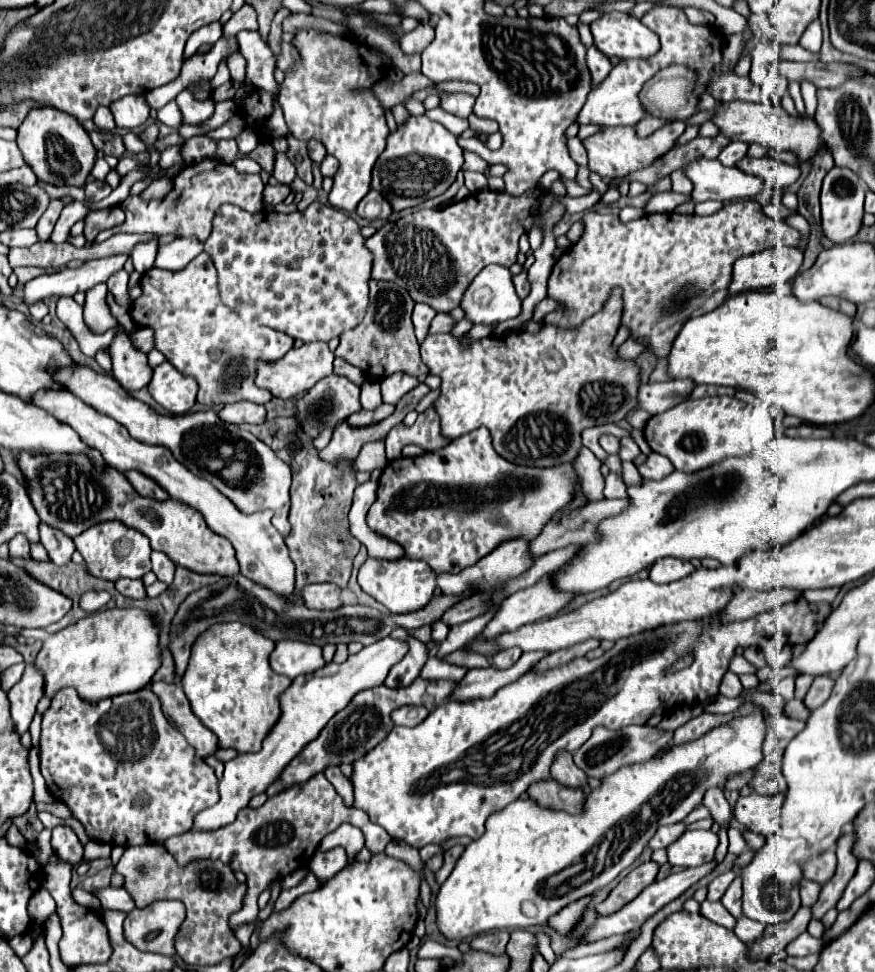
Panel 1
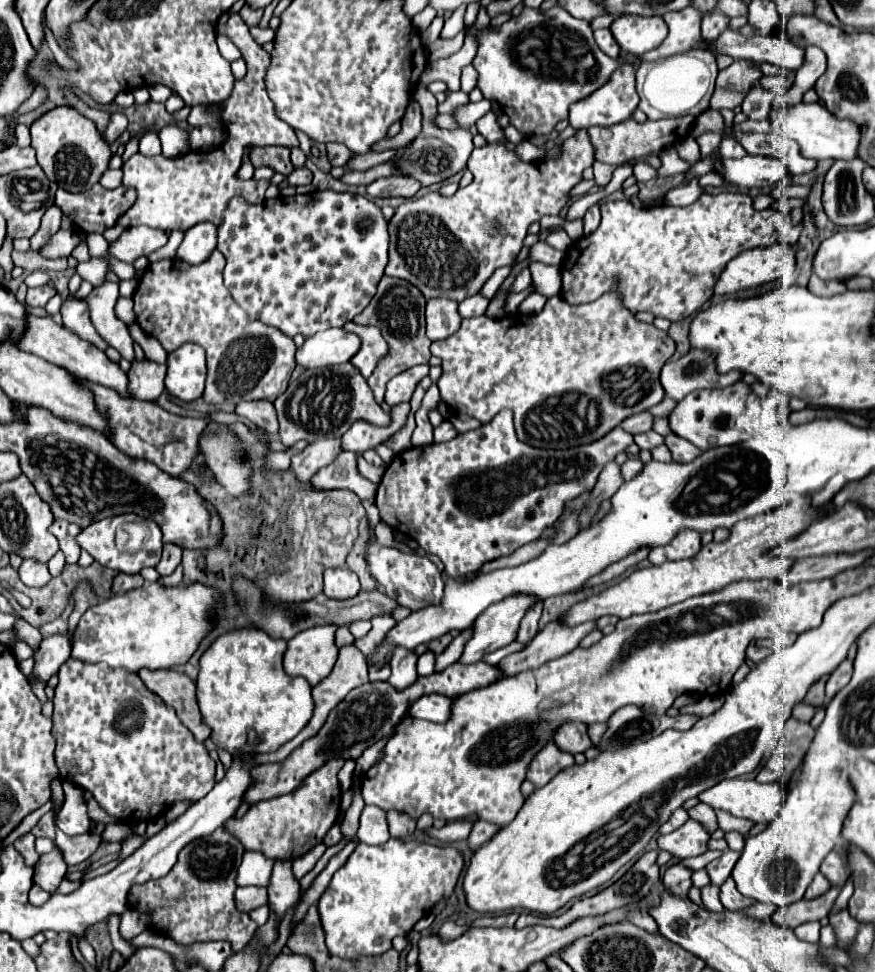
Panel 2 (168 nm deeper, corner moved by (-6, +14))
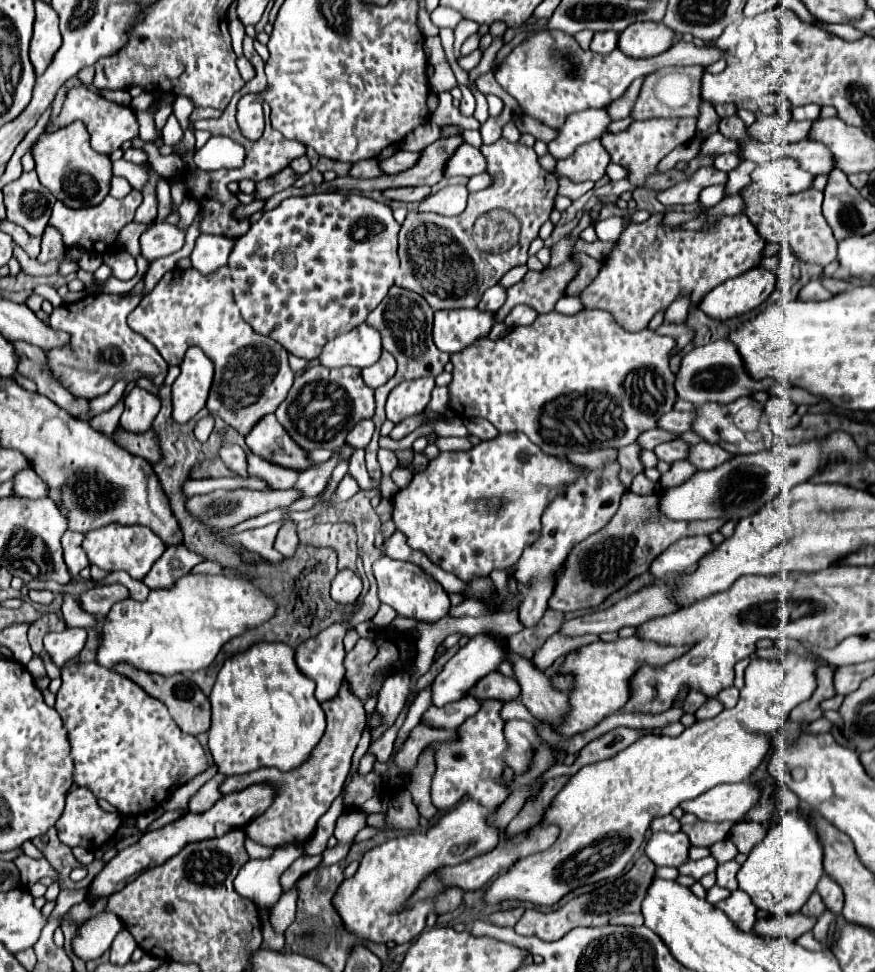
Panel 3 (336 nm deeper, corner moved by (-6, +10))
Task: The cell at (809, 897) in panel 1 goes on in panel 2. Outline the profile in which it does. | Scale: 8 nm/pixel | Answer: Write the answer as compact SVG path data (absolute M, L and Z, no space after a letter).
M818 873L818 875L814 877L814 881L810 883L810 887L806 889L804 899L814 899L814 897L820 897L822 893L826 893L826 889L830 889L830 881L826 881L826 877L822 877L822 873Z

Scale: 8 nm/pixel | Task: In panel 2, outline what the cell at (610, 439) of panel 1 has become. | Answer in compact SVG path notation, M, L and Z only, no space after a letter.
M638 413L638 415L632 415L632 417L626 417L626 421L622 421L618 425L620 429L624 429L626 433L646 433L648 429L652 429L652 415L650 413Z

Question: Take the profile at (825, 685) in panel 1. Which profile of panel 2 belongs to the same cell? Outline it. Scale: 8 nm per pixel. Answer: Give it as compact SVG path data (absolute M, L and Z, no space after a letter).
M852 657L844 659L836 667L836 671L830 673L830 677L826 681L826 701L830 701L850 681L850 677L852 677Z

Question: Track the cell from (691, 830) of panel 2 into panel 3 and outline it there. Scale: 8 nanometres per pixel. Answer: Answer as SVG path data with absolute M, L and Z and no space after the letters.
M678 831L678 833L652 833L652 837L648 839L644 853L646 857L650 857L650 861L656 867L680 867L686 859L688 859L688 849L690 849L690 841L688 837Z

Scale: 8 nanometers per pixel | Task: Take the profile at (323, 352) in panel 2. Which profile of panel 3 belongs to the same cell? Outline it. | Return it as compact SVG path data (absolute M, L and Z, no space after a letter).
M362 323L356 329L328 341L320 363L324 367L370 367L382 355L382 337L376 329Z

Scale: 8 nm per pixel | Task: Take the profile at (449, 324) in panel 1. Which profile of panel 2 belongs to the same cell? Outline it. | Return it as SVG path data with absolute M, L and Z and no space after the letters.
M472 295L466 297L462 303L458 303L458 313L460 317L474 317L474 315L482 315L488 307L488 299L484 299L482 295Z

